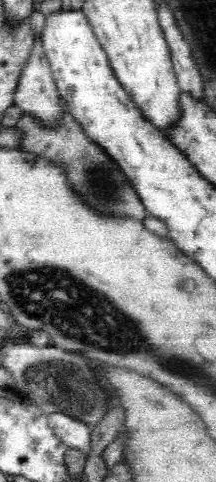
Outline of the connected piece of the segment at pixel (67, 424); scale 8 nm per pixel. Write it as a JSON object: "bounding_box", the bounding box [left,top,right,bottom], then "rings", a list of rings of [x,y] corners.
{"bounding_box":[48,414,91,455],"rings":[[[48,414],[48,425],[55,433],[55,436],[68,448],[79,448],[89,455],[91,445],[91,429],[85,423],[72,419],[67,414]]]}

